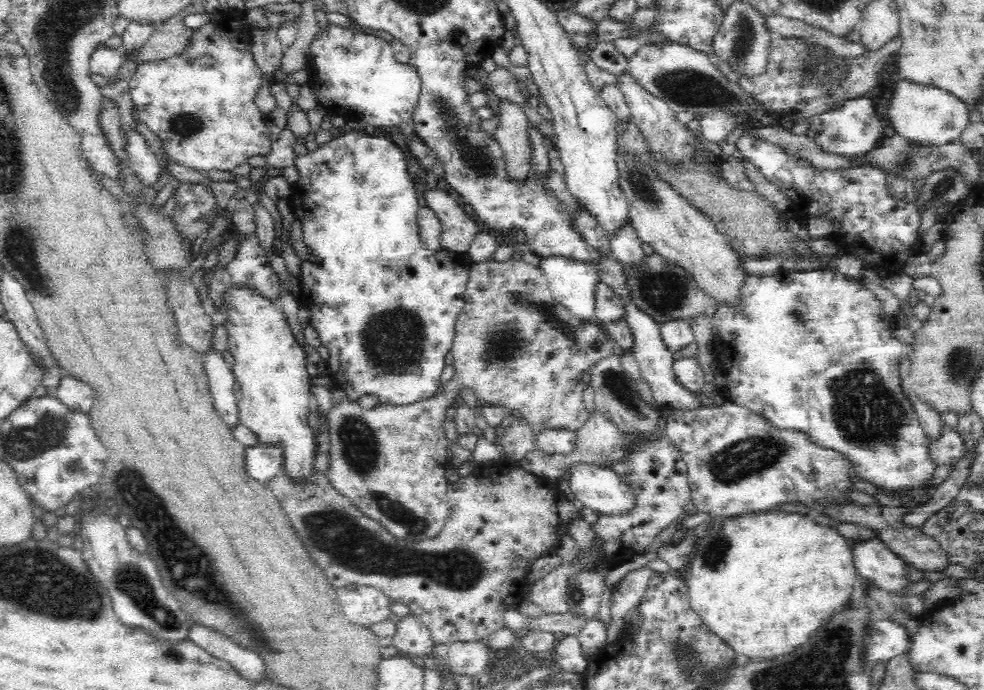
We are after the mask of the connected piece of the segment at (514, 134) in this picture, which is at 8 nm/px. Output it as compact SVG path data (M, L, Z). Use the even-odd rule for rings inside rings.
M501 99L501 108L503 109L499 117L499 125L493 135L495 141L500 145L500 151L502 151L504 171L506 171L506 177L510 181L525 183L530 173L530 167L528 167L528 145L526 145L526 133L524 133L527 117L518 105L506 99Z

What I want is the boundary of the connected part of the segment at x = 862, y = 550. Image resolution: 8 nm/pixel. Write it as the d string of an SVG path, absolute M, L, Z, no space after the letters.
M881 540L858 542L853 547L853 557L855 570L862 580L886 590L892 597L901 598L911 591L915 582L909 577L909 564Z

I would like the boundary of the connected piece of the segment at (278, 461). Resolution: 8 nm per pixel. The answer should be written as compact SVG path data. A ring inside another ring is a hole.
M281 442L260 443L246 449L248 474L262 483L270 482L285 470L285 450Z

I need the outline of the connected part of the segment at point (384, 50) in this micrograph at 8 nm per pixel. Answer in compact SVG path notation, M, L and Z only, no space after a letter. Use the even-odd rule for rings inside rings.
M330 24L327 31L318 32L314 39L309 65L312 67L309 83L319 104L330 116L342 116L352 123L364 120L368 125L375 127L409 126L413 122L413 114L421 95L421 78L412 65L400 64L394 59L392 46L384 39Z

